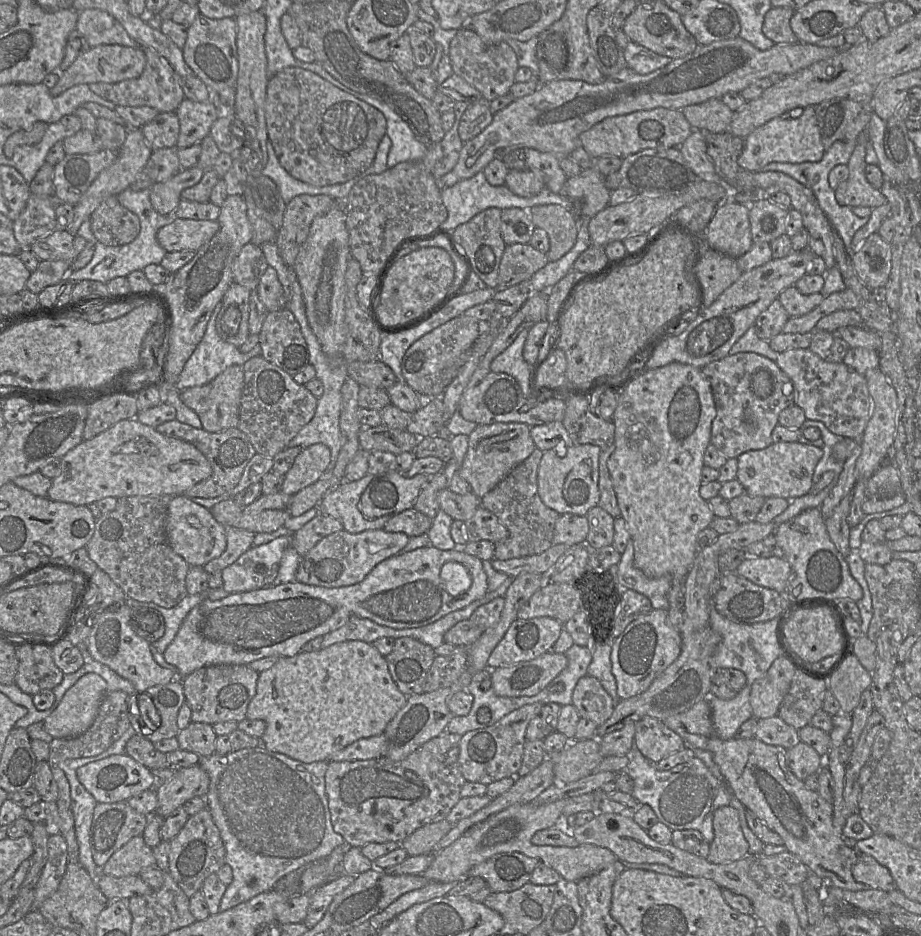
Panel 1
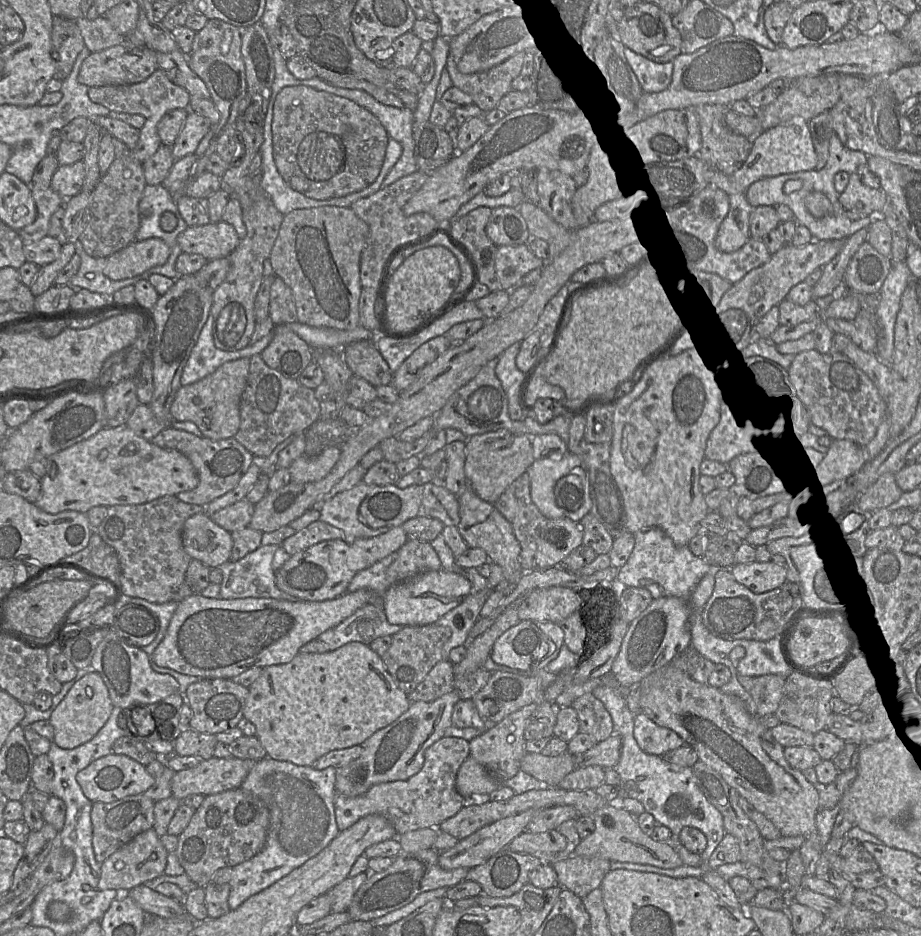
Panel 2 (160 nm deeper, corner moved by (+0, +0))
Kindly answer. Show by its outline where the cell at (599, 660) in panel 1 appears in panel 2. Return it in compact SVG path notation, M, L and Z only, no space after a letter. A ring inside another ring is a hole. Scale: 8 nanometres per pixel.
M599 685L592 693L604 704L612 718L614 733L617 733L622 740L620 759L614 766L620 776L618 797L622 799L631 797L638 800L644 806L645 811L650 813L658 824L671 830L673 837L679 837L683 828L692 827L700 830L707 840L706 848L700 855L701 865L697 867L682 865L673 869L664 869L651 865L611 862L610 869L623 868L624 870L650 872L671 878L701 878L706 871L709 871L708 861L725 835L721 813L699 789L692 767L669 764L662 759L662 756L648 754L640 749L633 734L635 714L628 709L625 698L618 689L609 685ZM697 810L702 811L701 818L695 815Z

